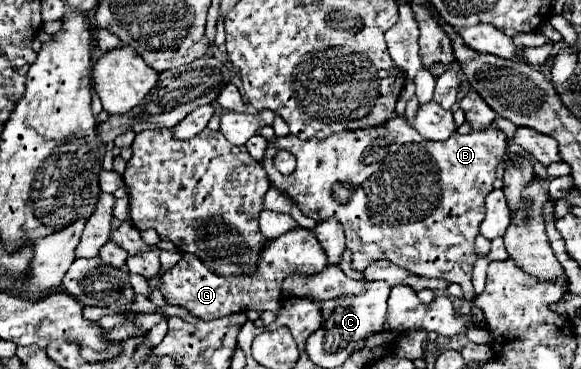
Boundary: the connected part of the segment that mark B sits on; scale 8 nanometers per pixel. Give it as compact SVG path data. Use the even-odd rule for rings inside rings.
M397 116L381 126L337 132L325 140L299 140L291 134L283 138L277 136L267 144L261 166L265 168L271 186L289 196L305 216L315 220L337 218L341 222L347 236L347 248L351 250L351 266L355 270L365 270L377 260L389 260L423 278L457 282L463 288L465 300L473 300L471 270L477 258L473 242L479 234L479 224L485 218L485 196L493 190L497 166L505 158L507 136L495 128L473 130L469 134L453 132L445 142L431 142L421 138L403 116ZM279 148L289 150L297 158L297 168L289 176L283 176L273 166L273 156Z

